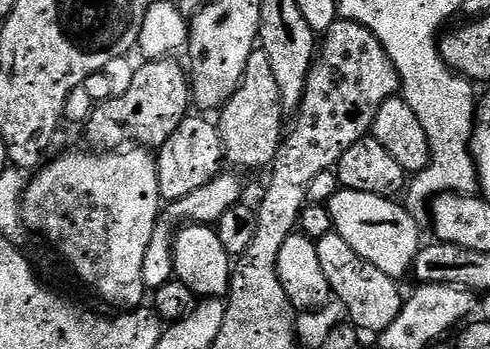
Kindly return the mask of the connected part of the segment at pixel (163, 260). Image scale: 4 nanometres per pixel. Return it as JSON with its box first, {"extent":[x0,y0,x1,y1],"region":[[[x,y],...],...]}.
{"extent":[144,171,239,291],"region":[[[229,171],[219,173],[212,183],[206,183],[192,195],[184,195],[184,199],[176,199],[165,206],[164,212],[159,216],[156,227],[152,231],[152,239],[148,243],[148,251],[144,254],[144,283],[147,290],[153,291],[164,287],[167,281],[174,277],[174,238],[176,227],[183,223],[196,225],[210,225],[224,215],[232,206],[239,204],[238,181]]]}

